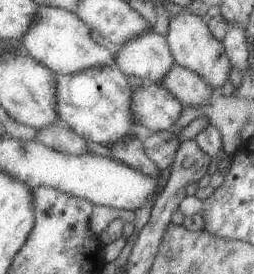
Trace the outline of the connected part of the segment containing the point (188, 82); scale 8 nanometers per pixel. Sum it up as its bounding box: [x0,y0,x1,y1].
[161,64,216,106]

